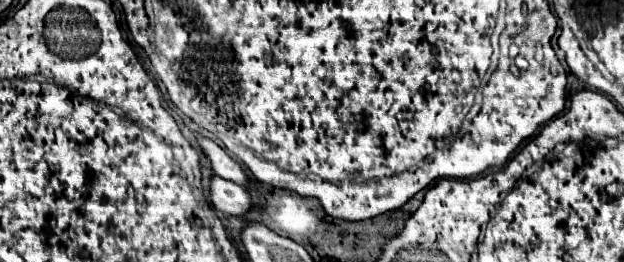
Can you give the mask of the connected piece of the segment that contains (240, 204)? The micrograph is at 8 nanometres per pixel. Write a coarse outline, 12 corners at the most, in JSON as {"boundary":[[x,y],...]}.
{"boundary":[[212,177],[212,205],[228,217],[246,217],[250,193]]}

